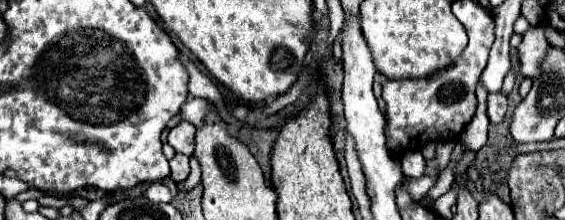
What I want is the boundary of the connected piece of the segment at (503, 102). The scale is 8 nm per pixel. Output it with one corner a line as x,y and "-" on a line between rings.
489,93
487,95
487,117
489,117
489,121
493,125
501,123
505,117
505,111
507,111
507,97
503,93

